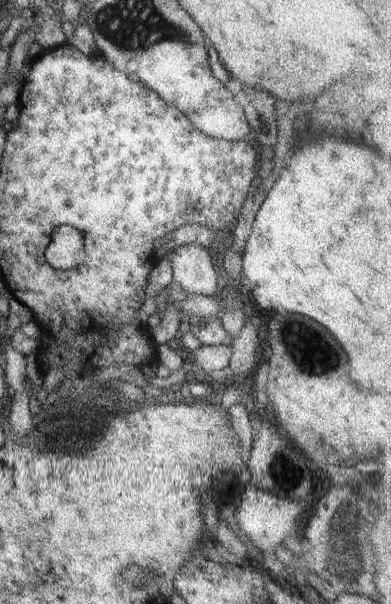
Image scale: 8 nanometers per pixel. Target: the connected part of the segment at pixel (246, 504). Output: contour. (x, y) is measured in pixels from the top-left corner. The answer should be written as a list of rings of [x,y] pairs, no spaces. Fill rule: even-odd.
[[[248,484],[244,488],[244,493],[241,494],[241,499],[237,502],[234,518],[239,530],[257,548],[263,550],[265,554],[271,554],[274,548],[281,544],[283,537],[292,530],[299,511],[303,510],[303,502],[297,506],[294,501],[273,496],[253,484]]]

